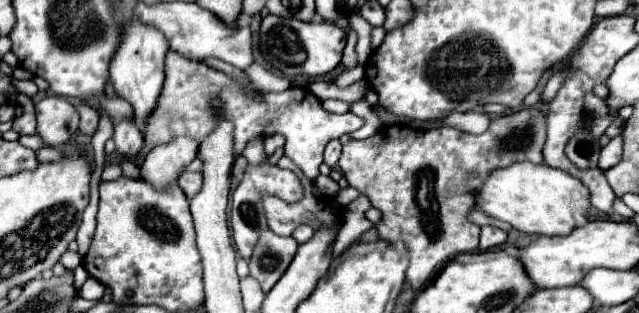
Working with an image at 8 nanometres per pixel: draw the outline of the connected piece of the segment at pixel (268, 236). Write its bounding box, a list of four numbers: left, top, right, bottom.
[248,228,298,292]

